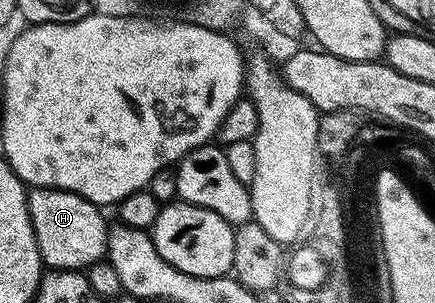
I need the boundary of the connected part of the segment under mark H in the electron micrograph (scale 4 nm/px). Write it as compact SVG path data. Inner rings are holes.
M38 186L28 190L28 211L45 267L84 272L107 255L110 226L100 215L103 214L101 207L90 200L74 192Z

